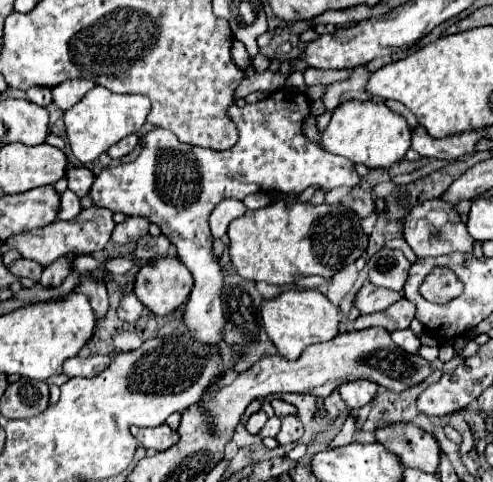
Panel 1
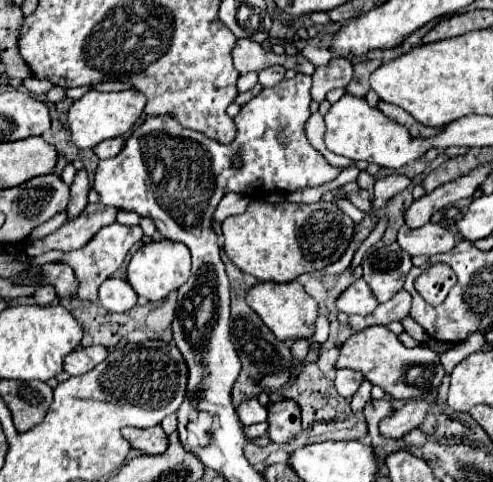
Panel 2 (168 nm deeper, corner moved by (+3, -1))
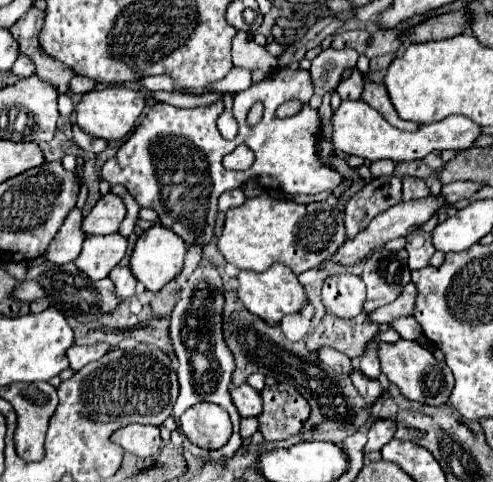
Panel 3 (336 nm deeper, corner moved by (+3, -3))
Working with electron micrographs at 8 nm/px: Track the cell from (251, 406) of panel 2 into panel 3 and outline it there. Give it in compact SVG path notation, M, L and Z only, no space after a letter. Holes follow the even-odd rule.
M241 384L241 386L233 388L231 398L233 398L233 404L243 418L245 416L259 416L263 410L259 392L255 388L251 388L249 384Z

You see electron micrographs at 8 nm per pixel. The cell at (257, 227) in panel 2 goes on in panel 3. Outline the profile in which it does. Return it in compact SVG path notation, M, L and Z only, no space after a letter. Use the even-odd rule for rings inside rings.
M269 194L247 198L241 206L227 210L223 232L217 240L219 252L227 262L239 270L263 272L273 262L289 266L295 274L317 268L345 242L343 214L327 202L313 202L309 206L297 202L275 200Z

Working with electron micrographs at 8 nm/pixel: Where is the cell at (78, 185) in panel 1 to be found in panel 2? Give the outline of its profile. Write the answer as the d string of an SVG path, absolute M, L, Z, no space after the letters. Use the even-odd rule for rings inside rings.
M79 170L75 174L73 184L71 184L71 198L69 198L69 206L67 206L69 218L75 218L87 206L87 192L89 192L87 172L85 170Z

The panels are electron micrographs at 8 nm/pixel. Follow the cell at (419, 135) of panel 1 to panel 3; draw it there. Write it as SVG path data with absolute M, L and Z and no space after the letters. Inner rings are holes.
M365 76L363 82L365 82L365 88L363 88L361 100L367 102L369 106L373 106L377 112L381 112L383 118L385 118L389 124L393 124L393 126L397 126L397 128L403 128L403 130L417 130L417 128L419 128L417 124L407 122L407 120L401 120L401 118L397 116L397 112L395 112L391 100L389 100L389 94L387 94L385 84L381 84L381 82L371 82L371 80L367 80L367 76Z

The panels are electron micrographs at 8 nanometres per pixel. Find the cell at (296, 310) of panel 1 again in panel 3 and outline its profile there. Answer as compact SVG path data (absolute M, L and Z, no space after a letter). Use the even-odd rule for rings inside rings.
M273 264L273 268L267 268L265 272L243 270L237 274L237 282L239 282L237 298L245 304L249 312L263 318L267 324L279 324L285 314L299 312L303 302L307 300L305 288L299 284L297 276L289 272L289 268L285 268L283 264Z

